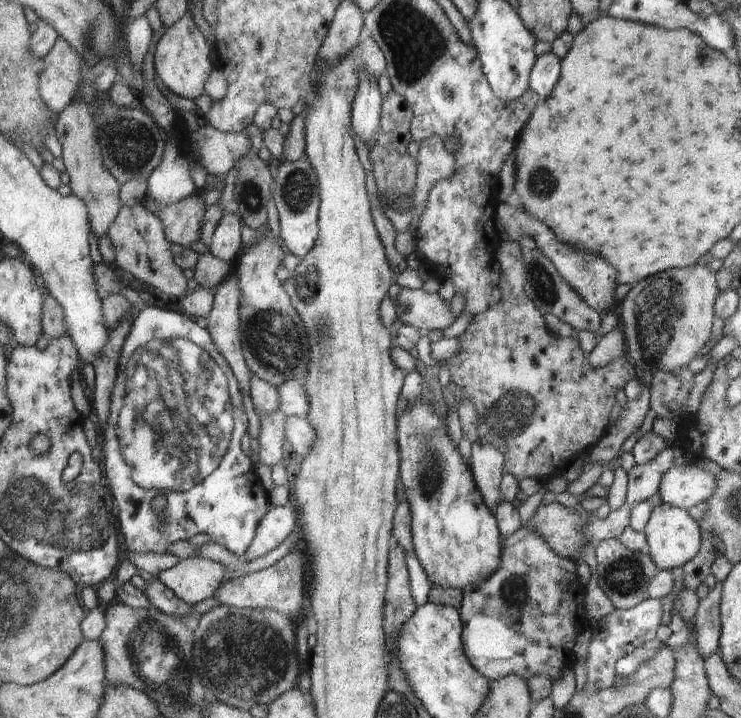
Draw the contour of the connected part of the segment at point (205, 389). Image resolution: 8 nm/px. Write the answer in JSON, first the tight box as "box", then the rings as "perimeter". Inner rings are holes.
{"box":[101,307,272,557],"perimeter":[[[146,307],[138,313],[133,326],[122,346],[120,362],[118,362],[118,378],[110,396],[110,414],[106,420],[106,428],[102,435],[103,456],[101,462],[106,464],[106,483],[110,486],[110,493],[118,506],[118,524],[122,524],[125,535],[125,545],[130,552],[148,554],[166,554],[168,548],[175,542],[188,541],[198,534],[206,534],[212,543],[224,546],[232,554],[241,557],[252,543],[256,529],[266,512],[272,506],[269,494],[262,486],[262,482],[253,466],[252,460],[242,452],[241,440],[248,431],[248,418],[245,412],[243,398],[238,382],[230,369],[229,362],[222,356],[220,350],[214,345],[212,334],[207,328],[199,326],[196,320],[188,317],[181,311],[173,312],[157,307]],[[166,497],[166,506],[162,514],[152,508],[153,498]]]}

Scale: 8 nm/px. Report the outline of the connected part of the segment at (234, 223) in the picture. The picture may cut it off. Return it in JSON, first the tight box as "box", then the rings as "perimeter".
{"box":[211,214,242,262],"perimeter":[[[224,214],[213,232],[211,254],[224,262],[236,262],[242,253],[242,220],[238,214]]]}

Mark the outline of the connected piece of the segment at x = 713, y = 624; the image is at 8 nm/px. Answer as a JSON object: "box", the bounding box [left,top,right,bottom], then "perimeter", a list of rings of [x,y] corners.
{"box":[693,582,723,658],"perimeter":[[[716,582],[716,586],[708,592],[708,596],[699,600],[693,619],[696,626],[696,646],[704,658],[719,653],[721,634],[719,607],[722,590],[723,582]]]}

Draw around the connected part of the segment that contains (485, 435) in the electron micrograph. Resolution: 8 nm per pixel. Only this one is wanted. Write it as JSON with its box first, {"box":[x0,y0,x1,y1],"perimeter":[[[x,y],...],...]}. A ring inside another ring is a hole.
{"box":[442,240,632,483],"perimeter":[[[506,240],[498,250],[501,278],[498,286],[508,286],[497,304],[476,314],[468,328],[460,335],[460,352],[442,362],[450,372],[452,387],[461,388],[461,400],[468,398],[478,414],[476,432],[480,439],[490,442],[503,456],[503,474],[512,474],[518,482],[534,478],[544,483],[561,476],[564,471],[580,458],[580,452],[596,446],[610,424],[610,410],[614,404],[614,390],[630,383],[632,366],[626,360],[626,353],[612,360],[602,368],[590,364],[589,355],[582,352],[580,340],[575,334],[562,338],[552,334],[537,304],[522,290],[524,266],[520,244]]]}

